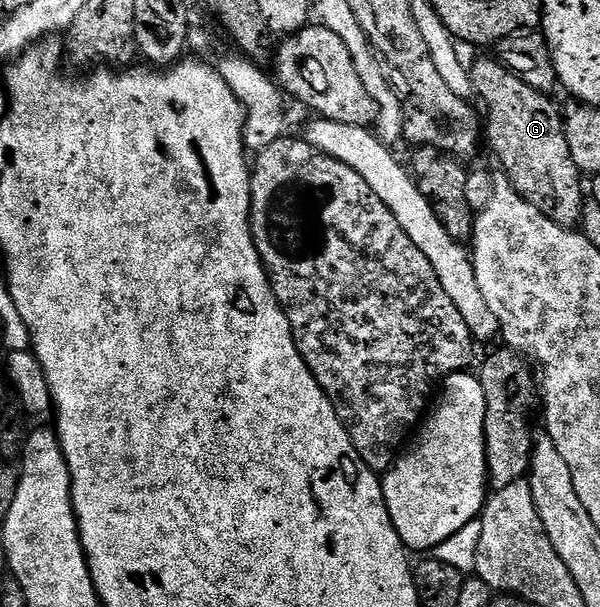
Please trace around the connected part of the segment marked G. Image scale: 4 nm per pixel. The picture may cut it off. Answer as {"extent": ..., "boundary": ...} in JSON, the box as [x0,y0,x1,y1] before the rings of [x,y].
{"extent":[471,58,583,225],"boundary":[[[496,58],[475,61],[471,64],[471,75],[472,91],[478,92],[489,107],[489,121],[484,121],[483,132],[487,144],[489,140],[497,151],[497,160],[509,179],[506,181],[547,218],[557,224],[576,225],[583,207],[583,173],[575,166],[567,146],[563,112],[549,101],[552,99],[541,88],[533,88]]]}

